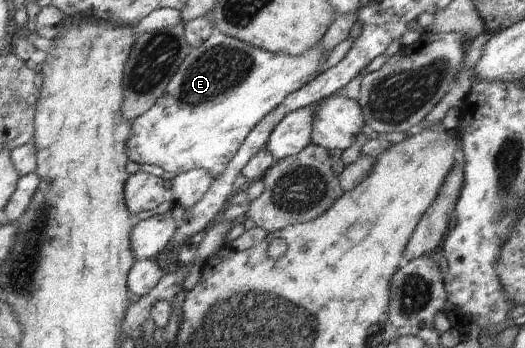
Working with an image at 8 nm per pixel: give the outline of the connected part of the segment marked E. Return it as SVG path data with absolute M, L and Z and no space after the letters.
M221 31L215 32L201 47L191 50L167 87L165 95L147 113L132 120L133 133L128 141L130 160L138 164L158 165L177 176L191 170L204 169L217 179L223 175L257 124L278 108L287 96L315 79L325 65L327 56L321 42L301 56L292 56L273 53Z

